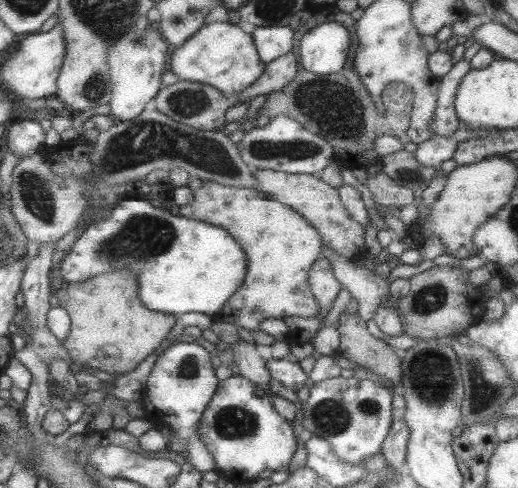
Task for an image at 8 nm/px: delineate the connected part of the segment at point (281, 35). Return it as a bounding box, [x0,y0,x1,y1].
[250,26,294,65]

